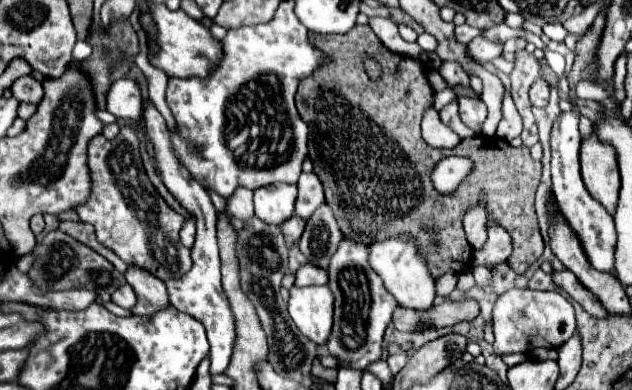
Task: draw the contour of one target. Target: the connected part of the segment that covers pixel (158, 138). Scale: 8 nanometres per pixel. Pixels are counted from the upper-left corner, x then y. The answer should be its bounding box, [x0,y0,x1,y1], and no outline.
[144,102,234,374]

